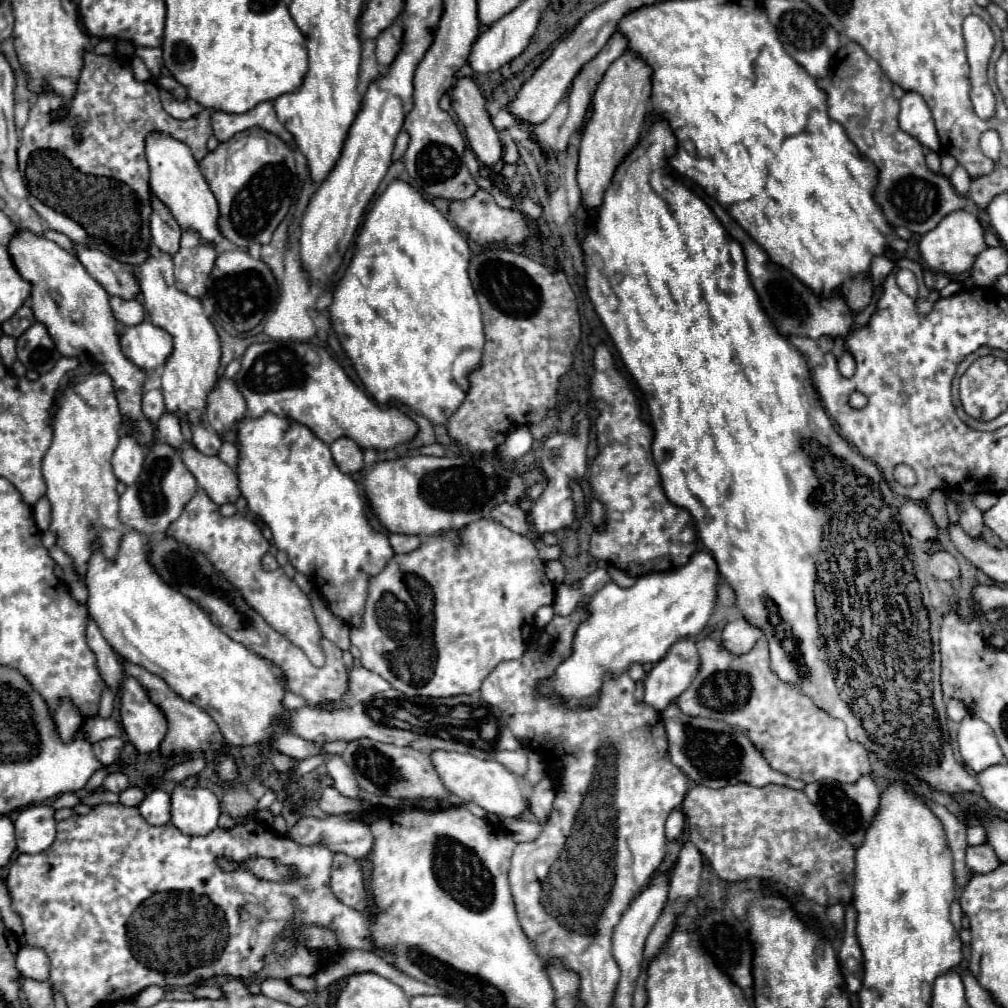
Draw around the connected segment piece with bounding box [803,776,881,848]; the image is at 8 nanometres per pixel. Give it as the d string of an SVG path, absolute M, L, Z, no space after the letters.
M861 776L855 784L839 784L833 780L817 780L803 788L807 798L821 810L823 818L853 846L861 846L865 840L865 830L869 830L873 818L877 816L881 802L881 788L871 780L871 776Z

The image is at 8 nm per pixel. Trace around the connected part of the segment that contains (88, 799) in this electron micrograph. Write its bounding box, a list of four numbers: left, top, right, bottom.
[81,790,119,807]

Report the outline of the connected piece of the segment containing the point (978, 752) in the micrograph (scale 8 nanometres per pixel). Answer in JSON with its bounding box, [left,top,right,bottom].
[957,716,1003,774]

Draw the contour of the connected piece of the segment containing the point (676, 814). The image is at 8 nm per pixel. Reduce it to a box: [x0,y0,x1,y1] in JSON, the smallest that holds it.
[665,808,685,840]

